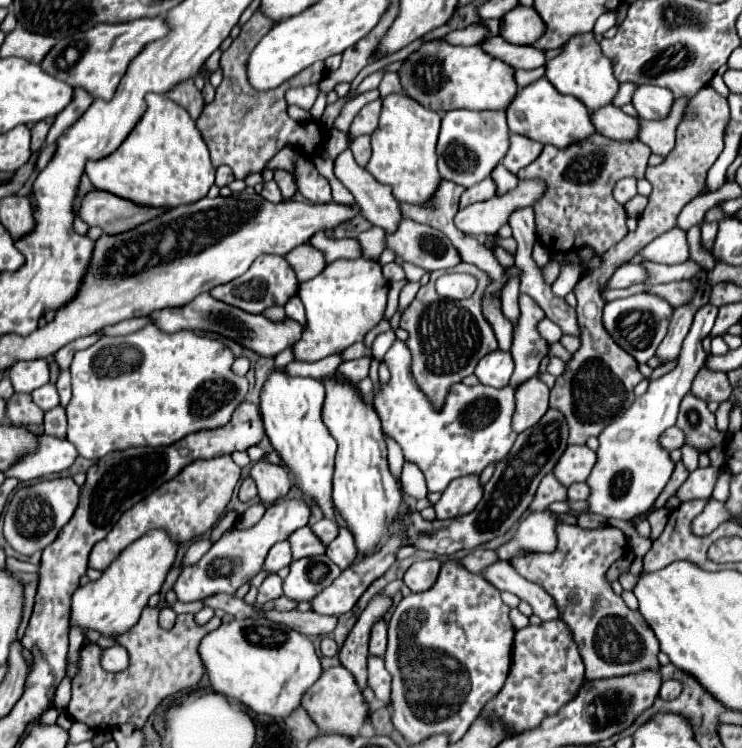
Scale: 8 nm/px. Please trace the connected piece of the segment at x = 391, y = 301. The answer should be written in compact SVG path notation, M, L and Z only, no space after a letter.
M406 280L402 282L394 282L390 284L390 292L388 292L388 308L384 312L384 320L390 320L394 316L394 312L398 310L398 294L400 294L400 288L406 284Z

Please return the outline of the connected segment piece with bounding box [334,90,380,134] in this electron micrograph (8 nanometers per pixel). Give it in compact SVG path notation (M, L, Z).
M370 90L370 92L360 94L358 98L350 100L350 102L340 110L338 118L334 120L334 128L336 128L336 130L340 130L340 132L346 132L346 134L348 134L348 128L350 128L350 124L352 124L354 116L360 112L360 108L362 108L364 104L368 104L368 102L376 100L378 96L380 96L380 94L378 94L378 90Z

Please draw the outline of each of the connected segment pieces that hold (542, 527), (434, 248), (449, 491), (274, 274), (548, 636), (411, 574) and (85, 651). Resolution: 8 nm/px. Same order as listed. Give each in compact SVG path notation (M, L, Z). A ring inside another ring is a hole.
M548 510L530 512L520 522L514 536L496 550L498 560L512 562L514 556L522 556L526 552L554 552L558 544L558 536L556 536L558 524L560 518Z
M402 220L400 228L394 234L386 236L388 248L396 252L404 262L412 262L432 272L438 268L454 268L460 264L458 250L438 232L436 228Z
M462 476L458 480L452 480L448 488L442 492L440 500L434 504L436 518L446 520L468 514L476 508L480 498L482 498L482 486L476 476Z
M260 256L250 266L246 276L240 276L238 280L232 280L230 284L216 286L210 290L210 294L216 300L222 300L234 308L242 308L250 314L262 314L270 306L286 306L286 302L298 294L298 288L300 288L300 284L294 276L294 270L286 262L286 258L282 258L282 256Z
M552 620L540 626L526 626L516 632L514 640L516 662L512 662L504 688L486 704L488 714L496 714L504 722L514 726L514 732L524 732L542 722L544 716L556 714L566 702L570 702L578 688L584 684L584 664L570 630L564 622Z
M424 560L424 562L414 562L408 572L404 574L404 584L412 592L424 592L434 586L436 578L440 572L440 562L438 560Z
M144 608L140 620L134 628L116 636L114 642L124 646L130 656L126 670L108 674L100 666L100 648L96 644L86 644L80 650L78 674L72 680L72 700L68 704L68 714L74 720L88 724L92 730L116 728L124 722L134 722L144 726L154 708L166 698L180 690L192 688L204 676L202 662L198 658L200 640L222 624L220 618L212 618L206 624L196 624L194 614L178 614L172 630L162 630L158 626L158 610Z

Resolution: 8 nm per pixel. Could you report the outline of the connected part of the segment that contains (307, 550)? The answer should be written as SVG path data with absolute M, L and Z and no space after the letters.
M308 526L296 530L288 540L292 544L292 558L294 560L304 558L304 556L318 556L318 554L326 552L326 544L320 544L318 536L314 536L314 532Z

